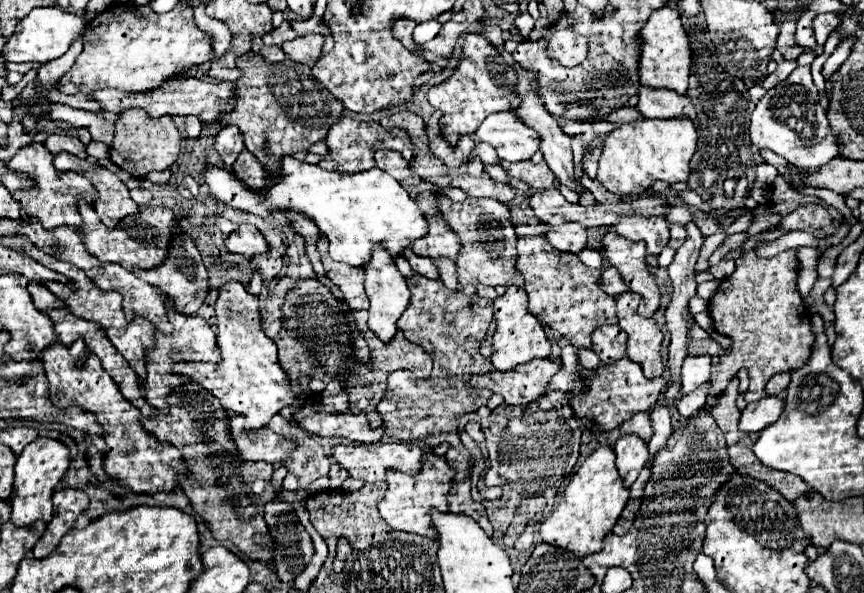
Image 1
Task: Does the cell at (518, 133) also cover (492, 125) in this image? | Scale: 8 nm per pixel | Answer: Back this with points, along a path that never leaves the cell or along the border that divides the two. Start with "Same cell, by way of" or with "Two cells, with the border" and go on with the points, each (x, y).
Same cell, by way of (518, 131)

